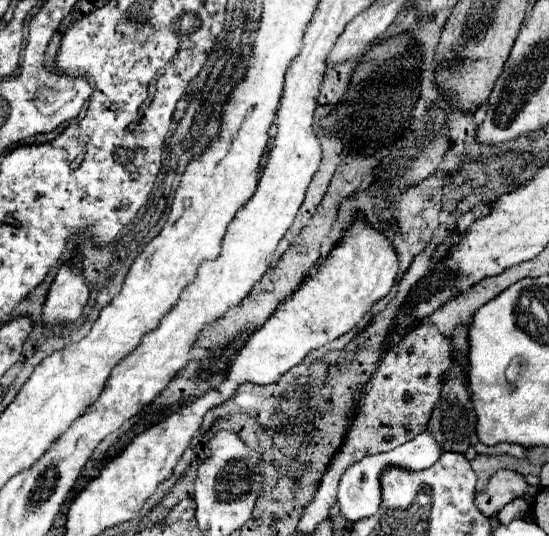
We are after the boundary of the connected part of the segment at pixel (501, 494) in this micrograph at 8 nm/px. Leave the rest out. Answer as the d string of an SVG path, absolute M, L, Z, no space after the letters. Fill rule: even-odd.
M499 470L493 478L491 484L487 484L485 492L477 494L475 504L485 512L485 516L497 514L505 504L509 504L513 498L519 498L527 492L529 484L523 474L515 470Z

